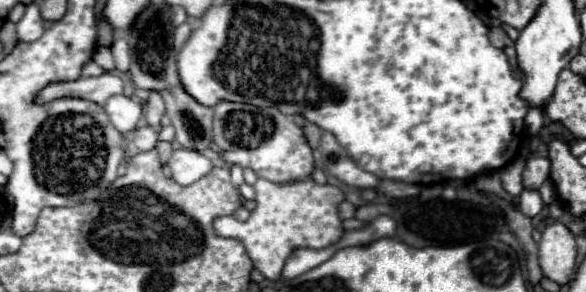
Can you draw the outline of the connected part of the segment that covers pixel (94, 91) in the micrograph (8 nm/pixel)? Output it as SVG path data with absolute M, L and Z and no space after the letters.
M102 73L100 77L88 77L78 79L70 83L54 83L48 85L40 95L38 101L52 101L54 97L82 97L88 101L94 101L98 105L104 105L106 99L112 95L122 93L124 81L116 73Z

